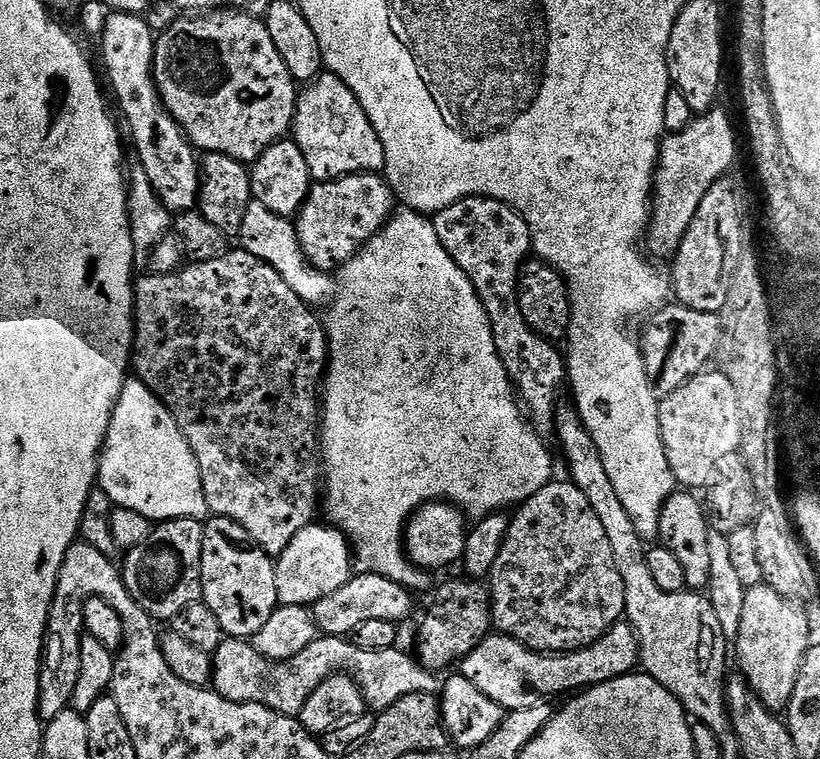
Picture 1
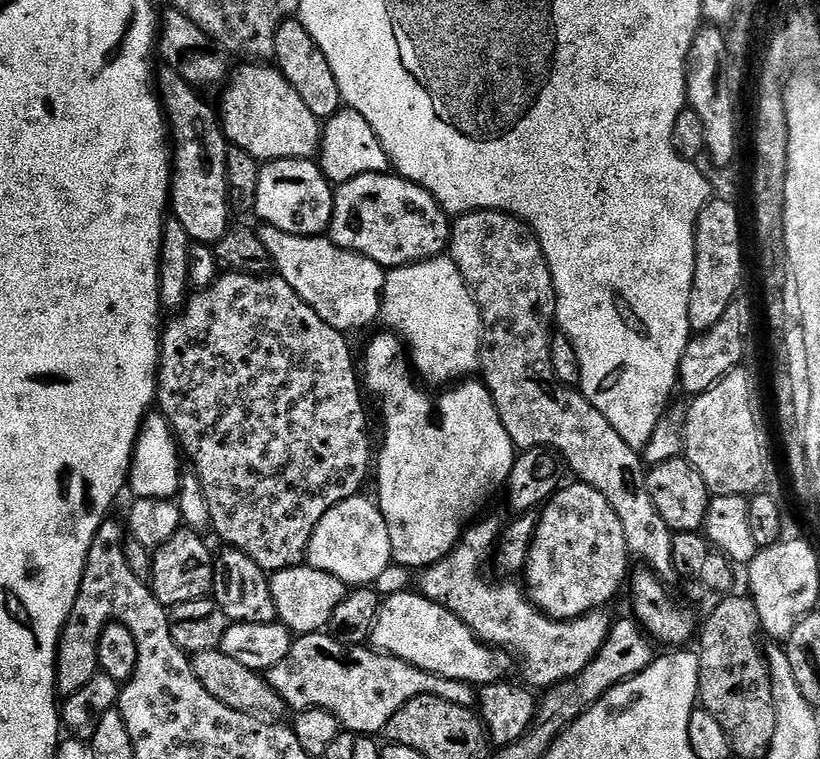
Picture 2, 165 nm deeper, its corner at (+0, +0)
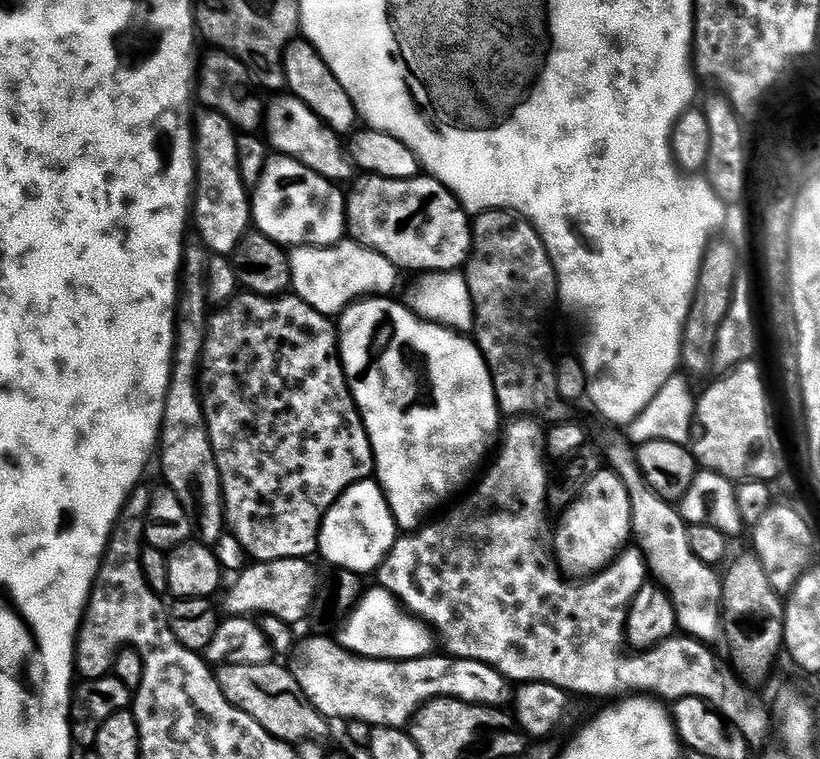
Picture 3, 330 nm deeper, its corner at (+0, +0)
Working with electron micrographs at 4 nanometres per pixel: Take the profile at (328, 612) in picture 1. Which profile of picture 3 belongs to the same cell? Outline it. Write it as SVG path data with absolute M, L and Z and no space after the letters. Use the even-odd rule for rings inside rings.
M307 559L303 560L265 560L253 563L253 568L248 568L232 584L232 589L228 593L225 591L224 608L227 615L232 618L263 618L273 616L282 622L293 626L312 608L312 594L316 590L316 584L312 578L312 568Z

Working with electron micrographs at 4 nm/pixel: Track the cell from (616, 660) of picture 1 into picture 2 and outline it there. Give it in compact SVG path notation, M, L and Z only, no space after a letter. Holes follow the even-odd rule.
M419 591L396 592L392 597L385 599L380 605L380 613L372 627L370 637L371 643L379 651L396 656L402 662L414 666L423 672L429 672L442 678L451 680L464 680L473 686L483 686L485 684L495 684L498 680L503 680L509 674L514 660L509 653L502 648L493 648L491 644L483 644L476 639L476 635L466 627L462 618L458 618L449 608L442 604L435 604L433 600L427 600L421 596Z

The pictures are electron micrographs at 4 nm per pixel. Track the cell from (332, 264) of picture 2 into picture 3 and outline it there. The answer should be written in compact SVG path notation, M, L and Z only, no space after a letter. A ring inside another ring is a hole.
M345 238L329 248L291 249L292 286L291 291L301 296L314 310L323 316L335 317L348 305L370 296L391 297L399 282L401 273L382 254Z

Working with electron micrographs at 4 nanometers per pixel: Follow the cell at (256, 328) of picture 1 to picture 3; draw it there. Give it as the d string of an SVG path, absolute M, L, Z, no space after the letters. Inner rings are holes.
M241 291L234 299L231 300L225 308L213 311L208 321L208 333L206 334L206 342L204 343L204 359L202 361L202 399L204 401L204 417L206 418L206 426L210 434L210 442L214 450L214 458L218 466L218 474L222 482L222 490L224 491L224 518L226 528L229 533L236 535L236 540L249 552L256 562L265 560L303 560L312 558L317 555L320 546L320 527L324 521L324 516L334 506L334 502L348 489L354 486L359 480L373 479L376 471L376 455L372 452L370 446L370 438L366 434L366 426L360 417L360 411L356 408L356 403L352 397L352 392L348 388L348 379L344 376L344 368L340 365L340 357L338 355L338 328L329 317L323 316L318 310L314 310L314 306L310 306L301 296L295 294L285 294L283 296L256 296L253 292Z

